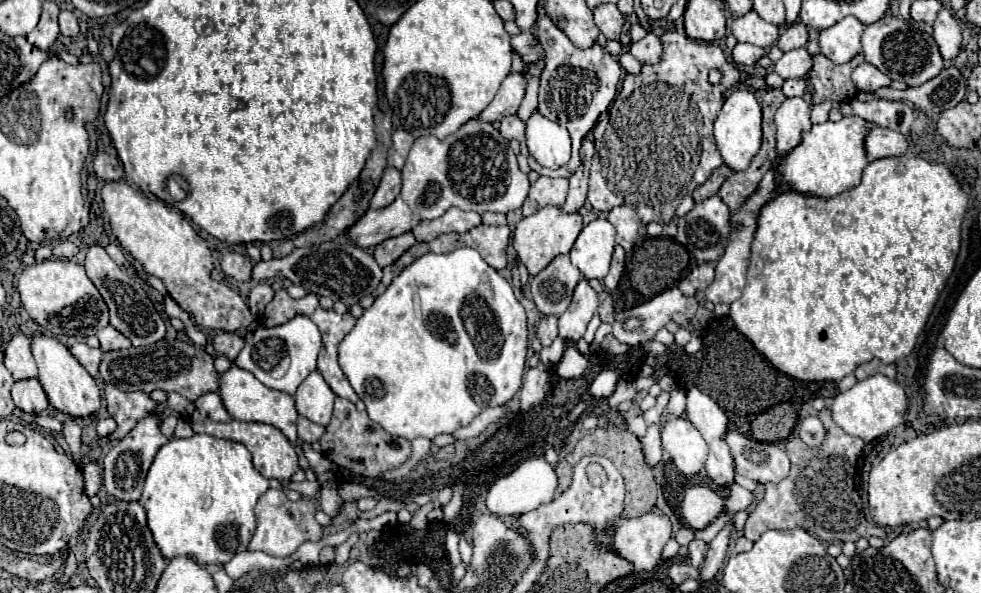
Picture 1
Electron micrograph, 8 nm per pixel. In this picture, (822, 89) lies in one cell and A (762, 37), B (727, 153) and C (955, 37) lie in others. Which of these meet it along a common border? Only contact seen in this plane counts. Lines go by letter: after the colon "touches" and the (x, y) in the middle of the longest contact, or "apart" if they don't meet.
A: apart
B: apart
C: apart

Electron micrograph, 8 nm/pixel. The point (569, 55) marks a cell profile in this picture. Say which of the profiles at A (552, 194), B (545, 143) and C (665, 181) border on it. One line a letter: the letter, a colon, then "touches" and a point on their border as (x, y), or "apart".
A: touches (554, 176)
B: touches (559, 125)
C: touches (612, 101)

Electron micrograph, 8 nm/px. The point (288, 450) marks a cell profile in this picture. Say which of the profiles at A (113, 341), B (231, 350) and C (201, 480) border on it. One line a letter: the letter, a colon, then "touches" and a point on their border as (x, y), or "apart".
A: apart
B: apart
C: touches (245, 447)

